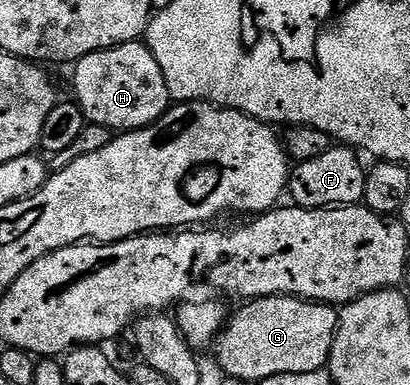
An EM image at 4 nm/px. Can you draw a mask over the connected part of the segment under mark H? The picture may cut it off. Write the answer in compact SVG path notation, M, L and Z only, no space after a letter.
M141 41L103 49L80 59L72 68L75 101L85 115L86 124L103 125L110 133L141 131L152 127L171 106L163 69Z

